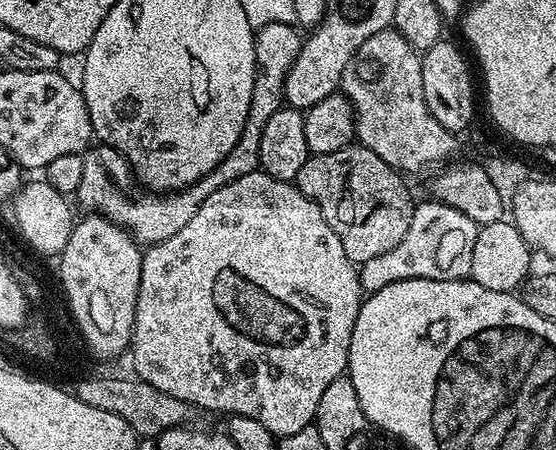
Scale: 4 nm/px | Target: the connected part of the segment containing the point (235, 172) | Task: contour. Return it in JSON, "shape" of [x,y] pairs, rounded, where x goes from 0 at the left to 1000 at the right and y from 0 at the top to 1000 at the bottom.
{"shape":[[[482,51],[459,67],[460,76],[460,173],[457,202],[450,211],[450,247],[442,256],[442,273],[435,300],[428,300],[428,318],[363,398],[356,398],[333,420],[282,433],[272,424],[252,429],[221,429],[201,402],[223,402],[234,393],[230,356],[214,336],[196,322],[167,320],[147,342],[147,407],[140,407],[135,444],[144,444],[151,469],[164,469],[200,498],[218,507],[246,544],[264,549],[282,544],[306,522],[315,522],[342,496],[342,484],[356,471],[356,460],[392,424],[392,416],[406,416],[406,407],[421,407],[421,398],[435,398],[435,389],[450,389],[468,376],[464,327],[471,318],[471,291],[478,291],[478,273],[493,247],[513,231],[511,187],[518,153],[536,131],[536,113],[547,102],[547,82],[531,53]]]}

